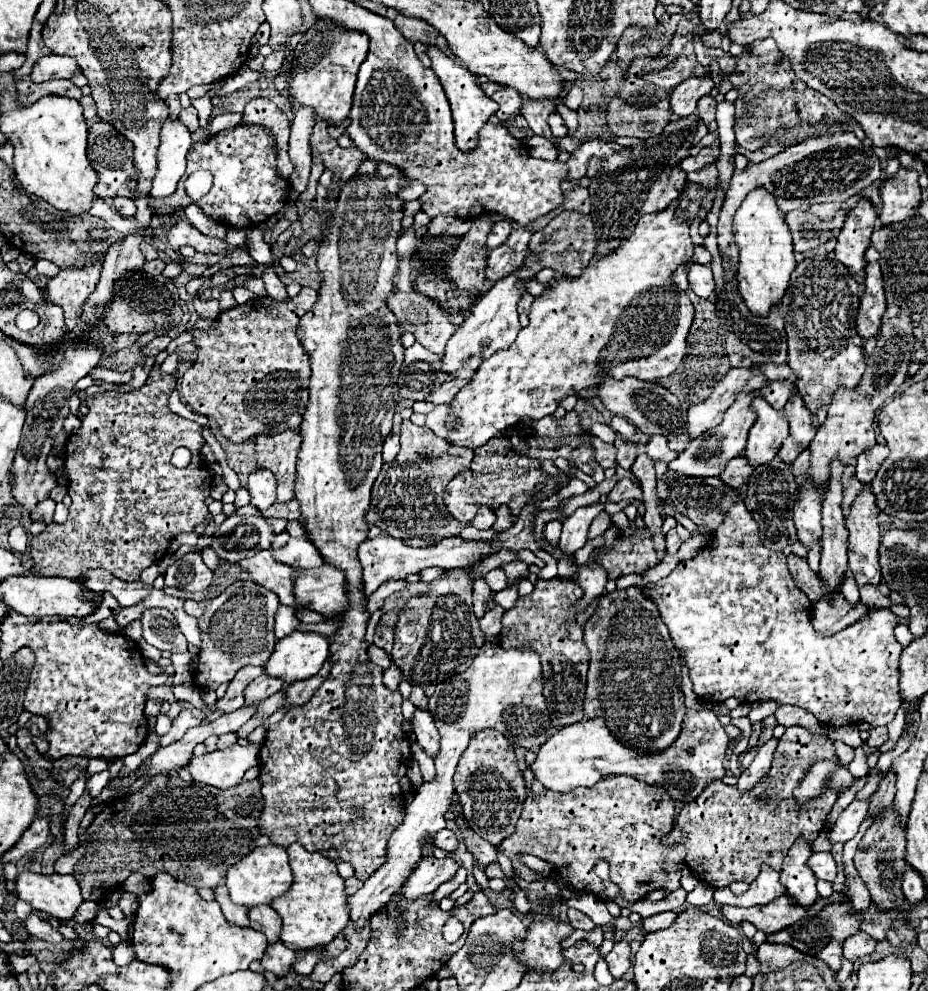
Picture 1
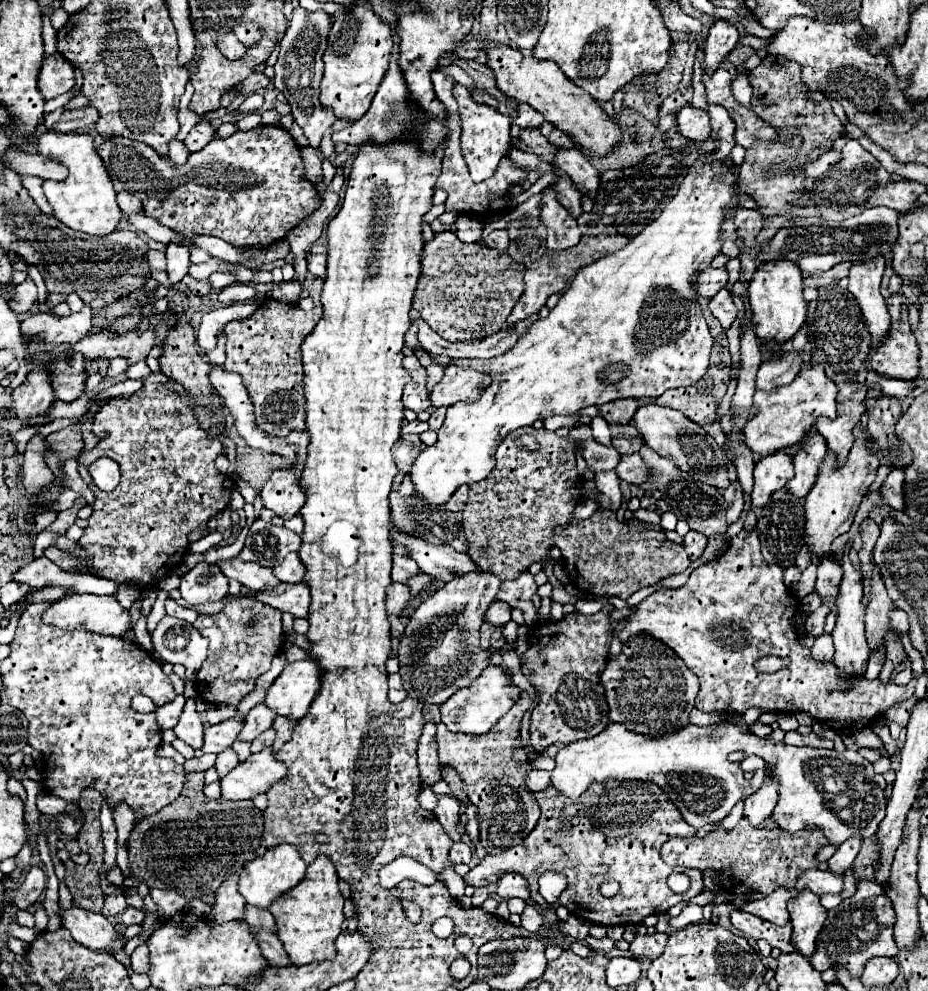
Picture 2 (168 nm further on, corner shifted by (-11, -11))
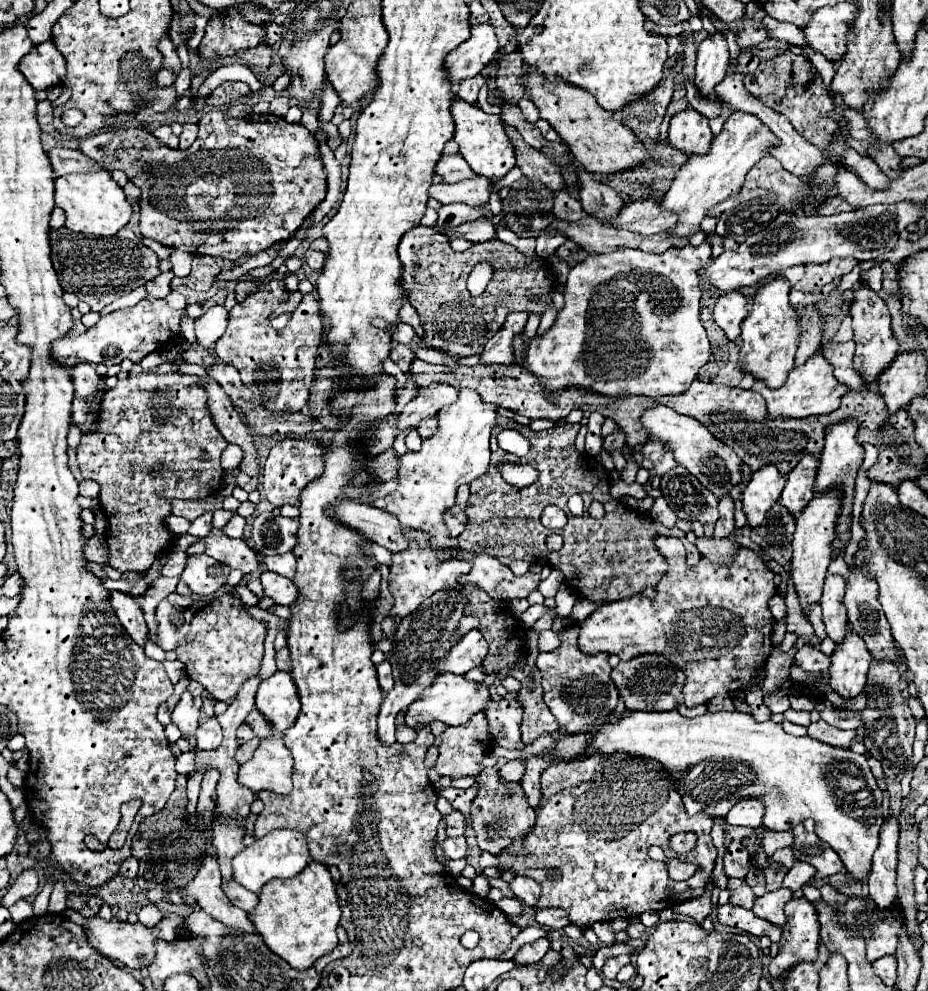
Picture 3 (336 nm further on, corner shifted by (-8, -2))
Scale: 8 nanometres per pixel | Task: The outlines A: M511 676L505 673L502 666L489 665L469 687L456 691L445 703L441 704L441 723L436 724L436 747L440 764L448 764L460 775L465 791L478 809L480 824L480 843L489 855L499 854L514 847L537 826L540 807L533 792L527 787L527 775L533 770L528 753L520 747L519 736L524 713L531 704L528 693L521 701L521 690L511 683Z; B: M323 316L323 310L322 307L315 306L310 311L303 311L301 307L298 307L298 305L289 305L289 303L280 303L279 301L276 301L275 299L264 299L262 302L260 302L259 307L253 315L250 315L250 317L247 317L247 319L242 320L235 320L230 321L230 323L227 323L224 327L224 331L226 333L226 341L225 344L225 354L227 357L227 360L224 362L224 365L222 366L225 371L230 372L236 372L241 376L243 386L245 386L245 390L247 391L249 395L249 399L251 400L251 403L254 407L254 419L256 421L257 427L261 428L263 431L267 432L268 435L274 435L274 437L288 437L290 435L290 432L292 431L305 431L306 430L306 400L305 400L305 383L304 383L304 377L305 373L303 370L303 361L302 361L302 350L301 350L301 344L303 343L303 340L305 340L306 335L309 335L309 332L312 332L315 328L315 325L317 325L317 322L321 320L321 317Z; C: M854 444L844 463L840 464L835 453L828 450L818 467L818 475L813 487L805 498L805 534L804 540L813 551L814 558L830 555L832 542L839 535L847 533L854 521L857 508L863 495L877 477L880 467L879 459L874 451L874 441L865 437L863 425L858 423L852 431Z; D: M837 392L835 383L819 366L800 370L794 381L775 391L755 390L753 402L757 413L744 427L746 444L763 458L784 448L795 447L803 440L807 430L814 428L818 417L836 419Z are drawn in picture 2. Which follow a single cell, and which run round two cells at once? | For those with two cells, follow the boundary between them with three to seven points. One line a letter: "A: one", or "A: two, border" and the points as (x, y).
A: two, border (520, 701), (482, 734), (474, 735), (454, 732), (441, 722)
B: one
C: one
D: one

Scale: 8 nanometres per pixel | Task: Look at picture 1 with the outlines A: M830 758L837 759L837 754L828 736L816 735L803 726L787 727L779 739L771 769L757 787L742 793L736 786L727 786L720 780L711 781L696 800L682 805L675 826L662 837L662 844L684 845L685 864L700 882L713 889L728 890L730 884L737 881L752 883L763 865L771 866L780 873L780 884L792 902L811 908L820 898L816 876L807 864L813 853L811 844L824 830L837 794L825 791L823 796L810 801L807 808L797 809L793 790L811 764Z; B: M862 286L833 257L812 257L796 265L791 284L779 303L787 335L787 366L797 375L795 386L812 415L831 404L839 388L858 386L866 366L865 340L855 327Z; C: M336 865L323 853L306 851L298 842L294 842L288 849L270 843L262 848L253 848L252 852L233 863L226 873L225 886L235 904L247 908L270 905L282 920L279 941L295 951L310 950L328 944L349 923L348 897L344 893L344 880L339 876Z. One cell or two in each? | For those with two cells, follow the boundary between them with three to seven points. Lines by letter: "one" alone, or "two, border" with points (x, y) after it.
A: two, border (810, 845), (799, 838), (783, 857), (780, 872)
B: one
C: two, border (287, 849), (288, 863), (292, 872), (292, 883), (284, 894), (279, 895), (268, 904)

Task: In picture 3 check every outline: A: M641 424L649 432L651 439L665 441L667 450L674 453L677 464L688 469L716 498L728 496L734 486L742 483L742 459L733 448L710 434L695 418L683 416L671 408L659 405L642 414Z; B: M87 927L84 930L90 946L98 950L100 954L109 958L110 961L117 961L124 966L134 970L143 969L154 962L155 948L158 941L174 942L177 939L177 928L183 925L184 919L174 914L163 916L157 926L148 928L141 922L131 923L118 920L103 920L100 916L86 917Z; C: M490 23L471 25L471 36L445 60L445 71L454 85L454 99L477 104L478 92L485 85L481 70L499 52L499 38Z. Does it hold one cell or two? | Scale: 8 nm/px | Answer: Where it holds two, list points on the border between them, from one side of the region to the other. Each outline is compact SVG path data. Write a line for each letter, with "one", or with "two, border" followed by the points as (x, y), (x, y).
A: one
B: one
C: two, border (480, 74), (464, 77), (454, 86)

